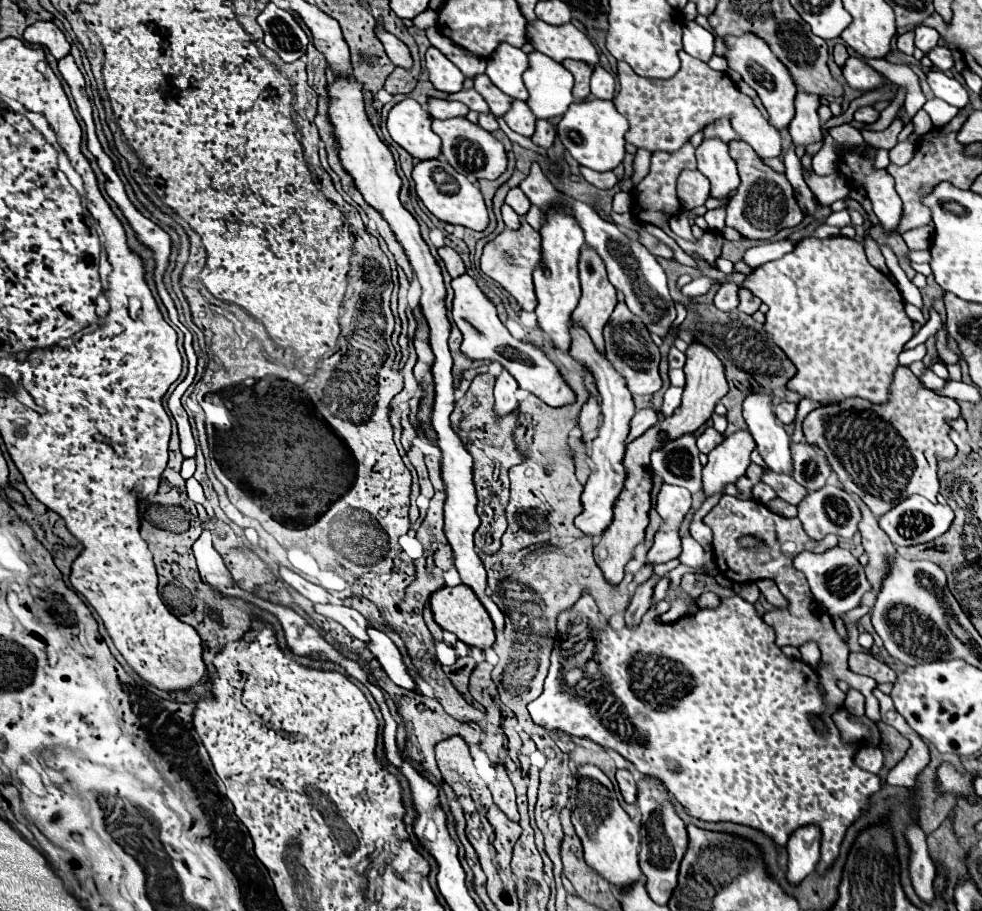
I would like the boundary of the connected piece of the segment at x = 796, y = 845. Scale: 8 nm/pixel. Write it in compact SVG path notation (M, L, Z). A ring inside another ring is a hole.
M806 825L792 833L786 849L788 849L788 881L800 883L816 863L820 861L820 841L822 829L818 825Z

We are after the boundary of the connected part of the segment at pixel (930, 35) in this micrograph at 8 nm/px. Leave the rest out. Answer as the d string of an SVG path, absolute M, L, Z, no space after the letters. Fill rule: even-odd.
M926 25L916 27L914 33L916 33L916 47L922 49L924 53L928 53L932 47L936 47L936 43L940 39L940 33L934 27L926 27Z

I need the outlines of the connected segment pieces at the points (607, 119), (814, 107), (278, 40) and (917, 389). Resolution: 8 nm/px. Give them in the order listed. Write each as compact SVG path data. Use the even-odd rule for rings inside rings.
M590 97L586 101L572 103L556 131L570 155L584 167L594 171L610 171L624 159L624 133L628 131L628 121L616 111L614 101Z
M798 93L796 95L796 115L792 123L788 125L788 131L792 135L792 143L796 147L812 145L822 141L822 129L820 129L820 119L818 119L818 97L810 93Z
M270 1L258 15L258 23L264 31L264 43L268 43L284 61L296 61L306 53L310 39L290 11L284 11Z
M900 365L894 373L892 395L886 405L870 405L866 399L852 397L838 405L814 409L802 427L806 441L826 453L840 483L880 517L914 493L936 501L940 493L938 461L954 459L958 453L950 439L950 421L958 417L960 407L954 399L924 387L908 367Z

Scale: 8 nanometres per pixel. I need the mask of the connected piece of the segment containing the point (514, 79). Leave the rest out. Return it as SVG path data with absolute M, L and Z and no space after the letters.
M500 43L500 47L496 47L496 51L488 57L486 75L506 95L526 101L528 91L522 83L522 73L526 71L526 67L528 57L522 49L512 47L508 43Z

